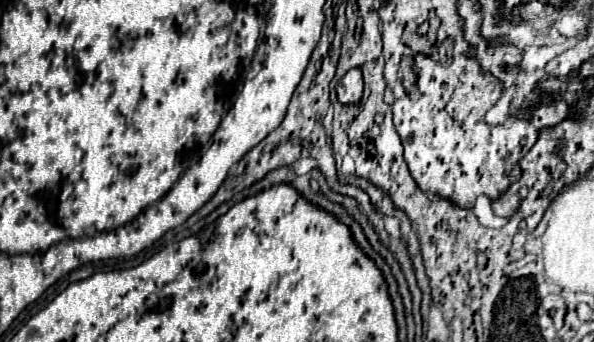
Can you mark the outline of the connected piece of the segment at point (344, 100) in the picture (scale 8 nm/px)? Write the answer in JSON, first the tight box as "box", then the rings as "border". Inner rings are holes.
{"box":[337,68,363,104],"border":[[[351,68],[339,82],[337,82],[337,98],[341,104],[357,104],[363,94],[363,78],[359,68]]]}

